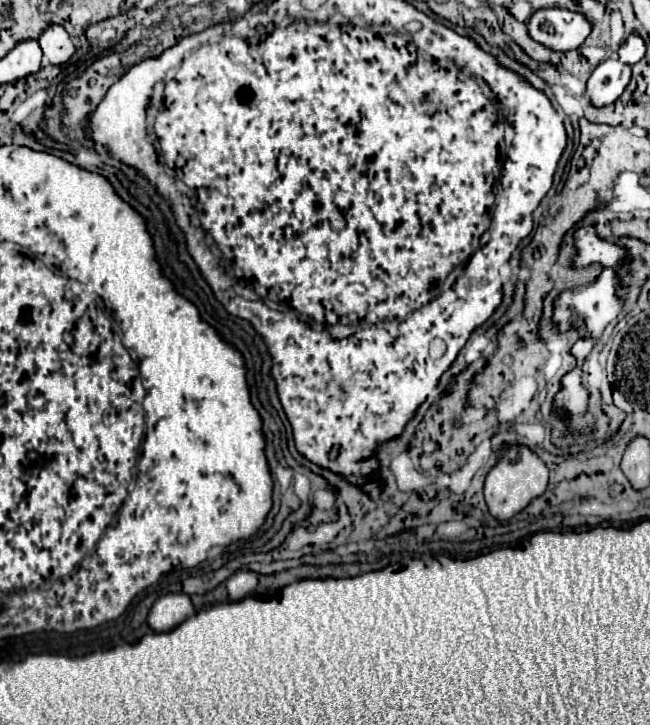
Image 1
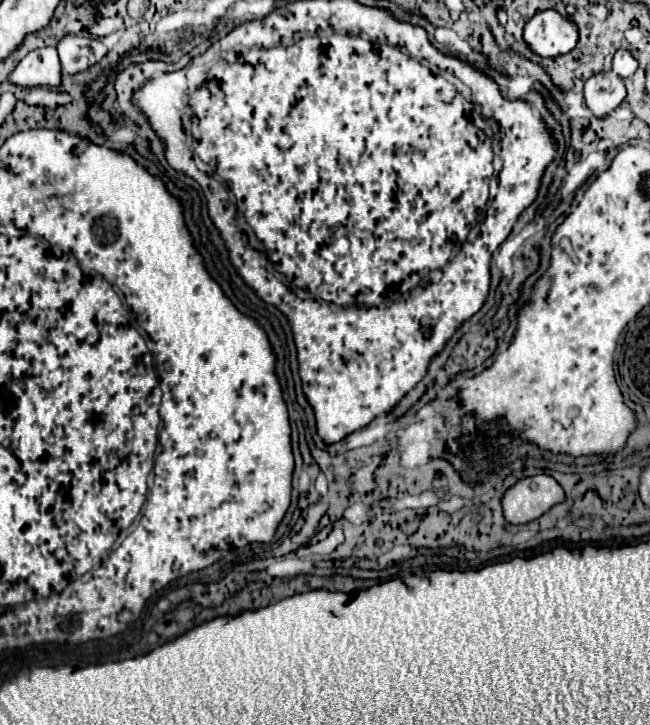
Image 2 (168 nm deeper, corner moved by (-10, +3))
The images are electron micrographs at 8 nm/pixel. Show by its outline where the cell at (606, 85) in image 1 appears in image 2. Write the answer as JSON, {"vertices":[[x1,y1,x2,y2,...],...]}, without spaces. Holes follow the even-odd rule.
{"vertices":[[612,71,598,73,584,83,586,107,598,119,610,115,624,101,624,97,626,97,624,79,614,75]]}

